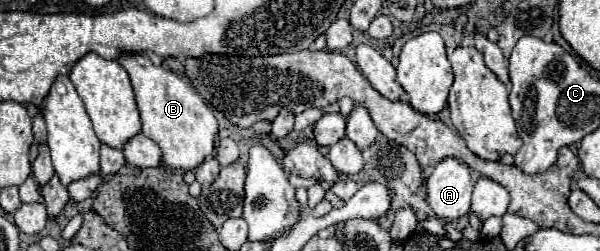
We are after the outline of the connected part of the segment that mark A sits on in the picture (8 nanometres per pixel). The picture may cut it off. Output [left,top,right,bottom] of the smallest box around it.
[428,158,472,222]

